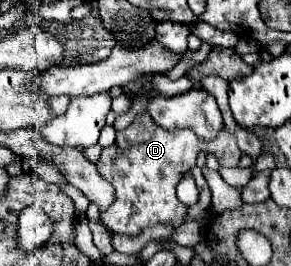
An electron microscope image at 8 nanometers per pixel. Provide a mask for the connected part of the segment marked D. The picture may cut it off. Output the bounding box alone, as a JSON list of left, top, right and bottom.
[97,113,241,237]

